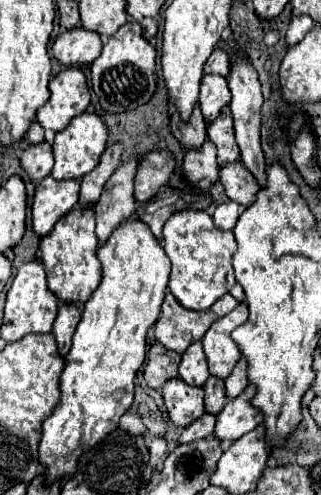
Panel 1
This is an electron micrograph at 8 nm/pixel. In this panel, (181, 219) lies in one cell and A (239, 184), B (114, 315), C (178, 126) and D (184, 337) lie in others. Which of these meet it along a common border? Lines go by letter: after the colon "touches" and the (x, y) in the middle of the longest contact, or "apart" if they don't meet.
A: touches (237, 203)
B: touches (170, 264)
C: apart
D: touches (194, 309)

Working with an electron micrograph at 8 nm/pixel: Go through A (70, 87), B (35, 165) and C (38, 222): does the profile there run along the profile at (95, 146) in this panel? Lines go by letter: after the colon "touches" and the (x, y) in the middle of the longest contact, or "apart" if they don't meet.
A: touches (71, 120)
B: touches (53, 158)
C: touches (63, 179)

